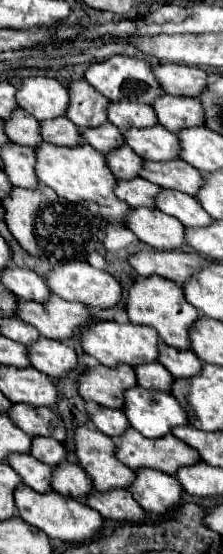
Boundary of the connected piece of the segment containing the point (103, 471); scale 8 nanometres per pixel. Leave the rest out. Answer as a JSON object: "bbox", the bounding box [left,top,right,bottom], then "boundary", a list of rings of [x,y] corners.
{"bbox":[74,426,134,490],"boundary":[[[80,426],[74,430],[76,458],[80,466],[92,480],[94,490],[128,488],[134,480],[132,470],[120,464],[114,454],[114,440],[90,426]]]}

